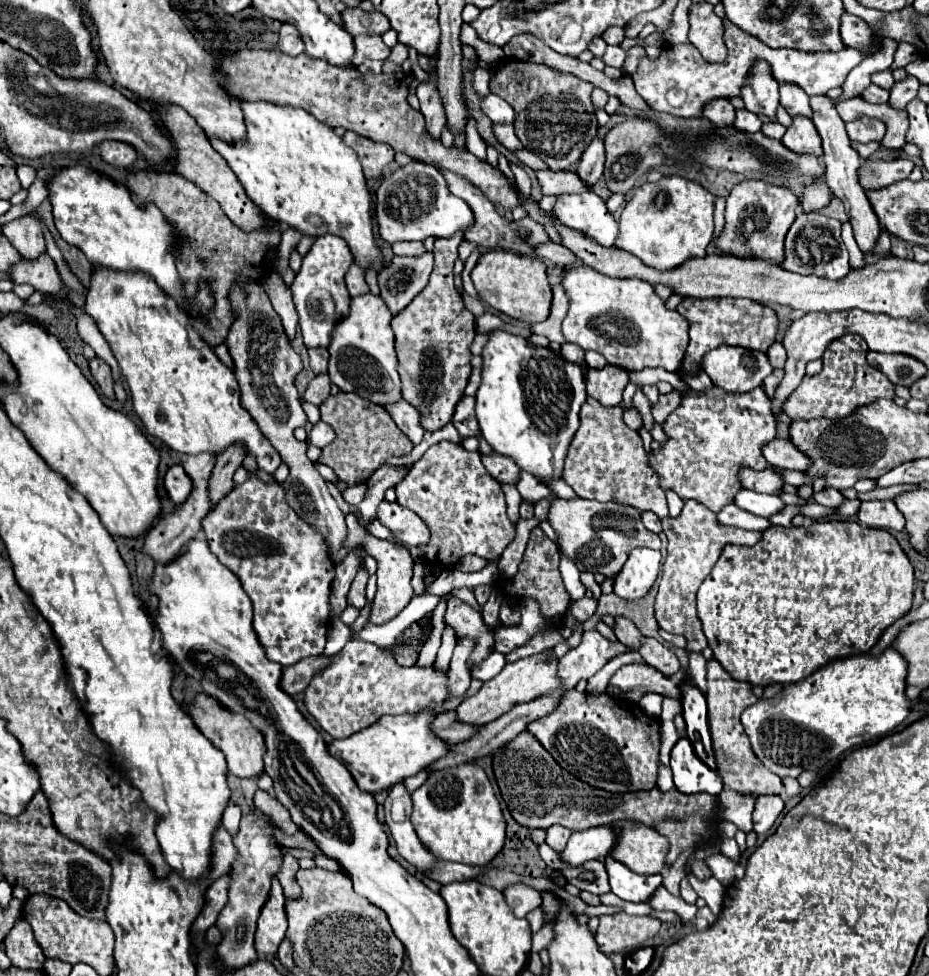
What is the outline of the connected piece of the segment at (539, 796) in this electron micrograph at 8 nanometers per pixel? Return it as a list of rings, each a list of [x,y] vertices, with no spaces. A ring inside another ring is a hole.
[[[522,732],[502,748],[492,754],[492,770],[498,782],[500,794],[512,814],[512,818],[526,828],[548,828],[552,824],[560,824],[568,830],[586,830],[592,826],[604,826],[618,820],[634,820],[634,822],[658,822],[658,832],[670,840],[668,866],[678,858],[678,854],[686,848],[696,848],[716,834],[714,824],[706,818],[714,810],[714,796],[710,794],[682,794],[674,788],[670,792],[660,792],[658,788],[648,792],[634,794],[610,794],[606,790],[594,790],[586,786],[572,774],[568,774],[530,734]]]

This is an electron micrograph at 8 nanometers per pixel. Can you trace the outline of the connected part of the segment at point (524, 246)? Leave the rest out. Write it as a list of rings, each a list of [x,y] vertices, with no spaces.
[[[434,166],[434,168],[444,176],[444,180],[446,180],[446,184],[448,184],[450,192],[456,194],[458,198],[466,200],[468,206],[470,206],[470,210],[472,210],[472,214],[474,214],[474,224],[472,224],[472,226],[466,230],[466,234],[464,234],[466,240],[476,242],[478,246],[484,246],[484,248],[490,248],[490,250],[502,248],[502,250],[518,252],[518,254],[522,254],[522,256],[532,256],[532,254],[534,254],[534,244],[542,244],[542,242],[548,240],[544,228],[542,228],[538,222],[534,222],[530,216],[526,216],[526,218],[522,218],[522,220],[518,220],[518,222],[516,222],[516,220],[506,220],[504,216],[500,216],[500,214],[496,212],[494,204],[492,204],[488,198],[484,198],[484,194],[482,194],[476,186],[472,186],[472,182],[468,182],[464,176],[452,174],[450,170],[442,170],[440,166]]]

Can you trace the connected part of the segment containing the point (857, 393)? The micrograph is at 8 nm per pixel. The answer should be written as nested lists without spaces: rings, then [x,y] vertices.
[[[844,334],[830,342],[822,354],[822,370],[816,376],[804,376],[802,384],[786,400],[784,412],[792,420],[842,420],[850,416],[858,406],[876,402],[878,398],[894,398],[892,382],[866,362],[868,346],[858,334]]]

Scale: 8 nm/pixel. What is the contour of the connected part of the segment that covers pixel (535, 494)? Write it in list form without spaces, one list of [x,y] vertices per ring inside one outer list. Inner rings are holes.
[[[520,470],[520,474],[518,474],[516,490],[520,492],[522,498],[526,498],[530,502],[538,502],[544,496],[552,494],[544,484],[540,484],[540,480],[532,480],[532,474],[530,472],[524,472],[524,470]]]

